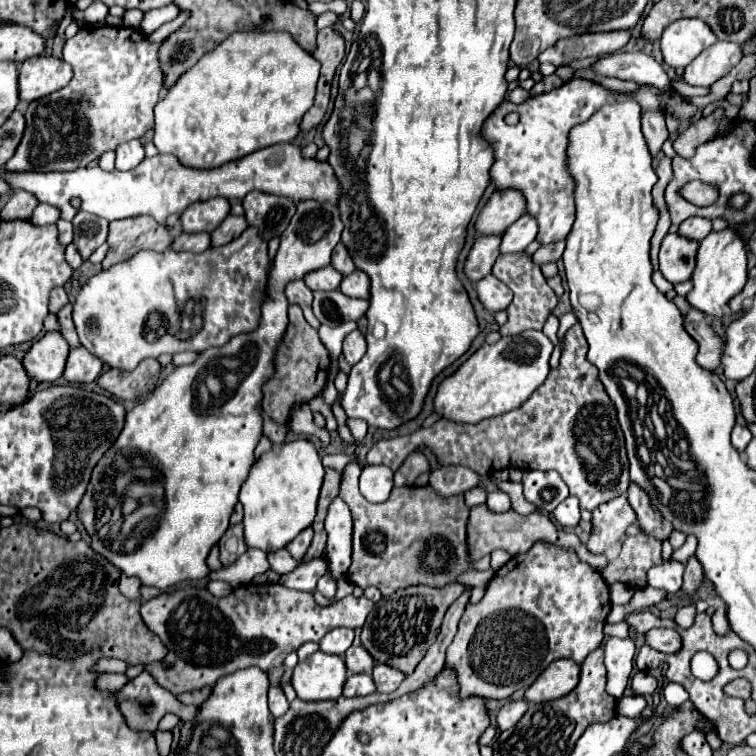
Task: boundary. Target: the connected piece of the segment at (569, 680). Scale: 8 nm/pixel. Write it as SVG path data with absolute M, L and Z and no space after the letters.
M555 660L525 690L527 702L549 702L569 694L579 682L579 666L573 660Z

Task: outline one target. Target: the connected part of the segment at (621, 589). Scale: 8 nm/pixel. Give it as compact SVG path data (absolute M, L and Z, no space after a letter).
M613 584L609 590L611 590L611 604L629 604L629 600L635 592L625 584Z

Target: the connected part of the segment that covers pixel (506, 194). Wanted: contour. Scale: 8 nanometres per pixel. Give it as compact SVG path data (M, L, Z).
M515 188L495 190L479 212L475 230L479 234L503 234L519 216L525 214L525 204L525 196Z

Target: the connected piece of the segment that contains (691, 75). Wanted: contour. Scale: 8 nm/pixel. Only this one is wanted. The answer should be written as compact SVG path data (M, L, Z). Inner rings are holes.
M717 42L713 48L705 48L687 68L683 80L691 86L711 86L743 58L743 48L733 42Z

